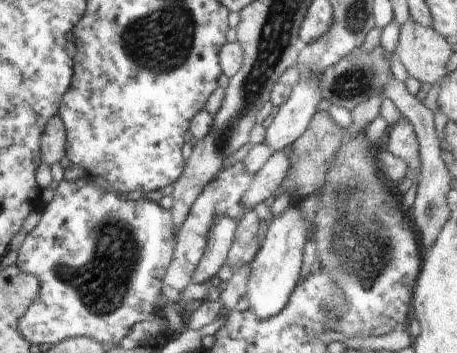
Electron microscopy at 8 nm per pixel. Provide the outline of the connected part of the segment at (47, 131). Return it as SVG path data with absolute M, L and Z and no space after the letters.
M54 115L46 123L46 127L40 135L41 160L49 166L62 161L65 156L65 143L66 131L64 124L58 115Z

